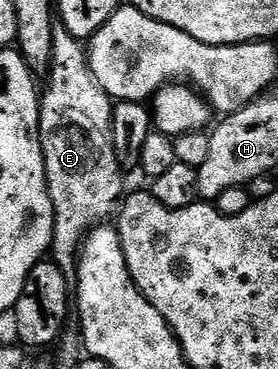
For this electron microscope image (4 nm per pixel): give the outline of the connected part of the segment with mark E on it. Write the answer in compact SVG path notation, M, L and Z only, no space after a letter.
M64 27L53 29L54 46L52 67L47 72L49 89L44 89L41 102L41 149L45 159L45 177L53 203L53 242L51 260L62 272L76 273L81 245L90 231L104 225L105 220L118 211L123 200L121 175L123 169L117 161L117 147L113 145L114 101L99 86L89 65L87 48Z

